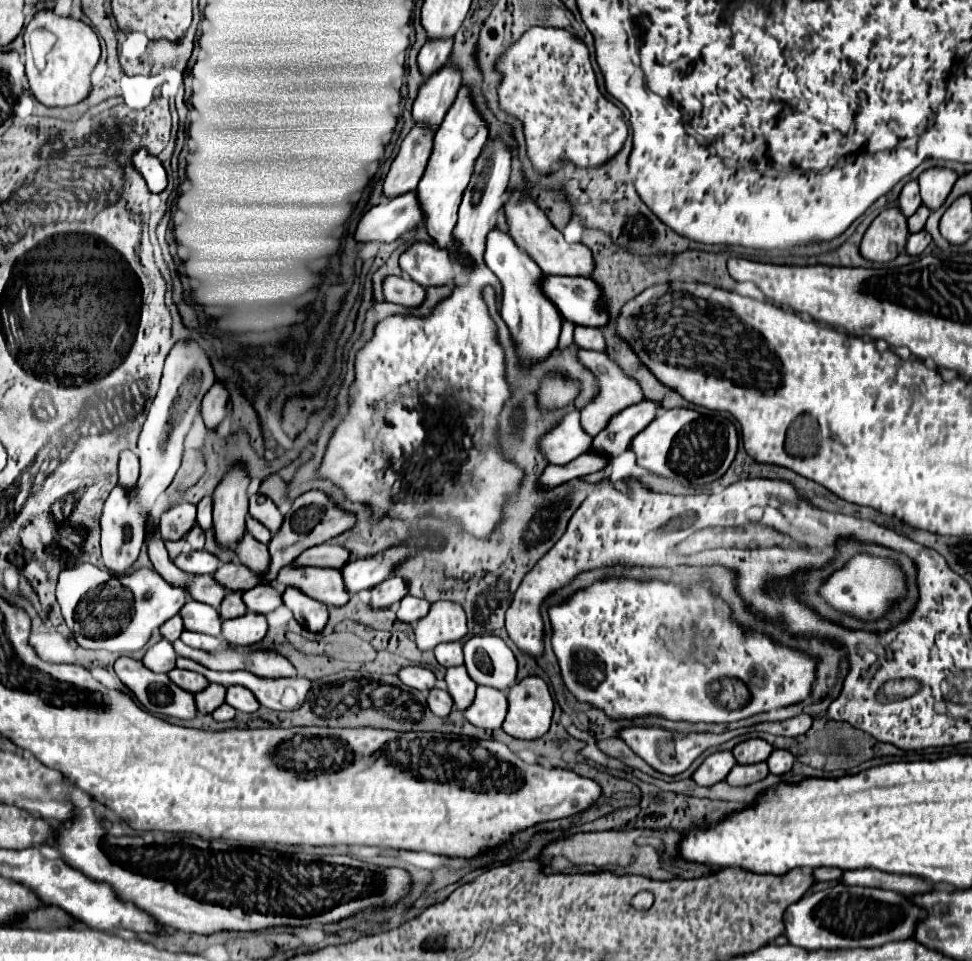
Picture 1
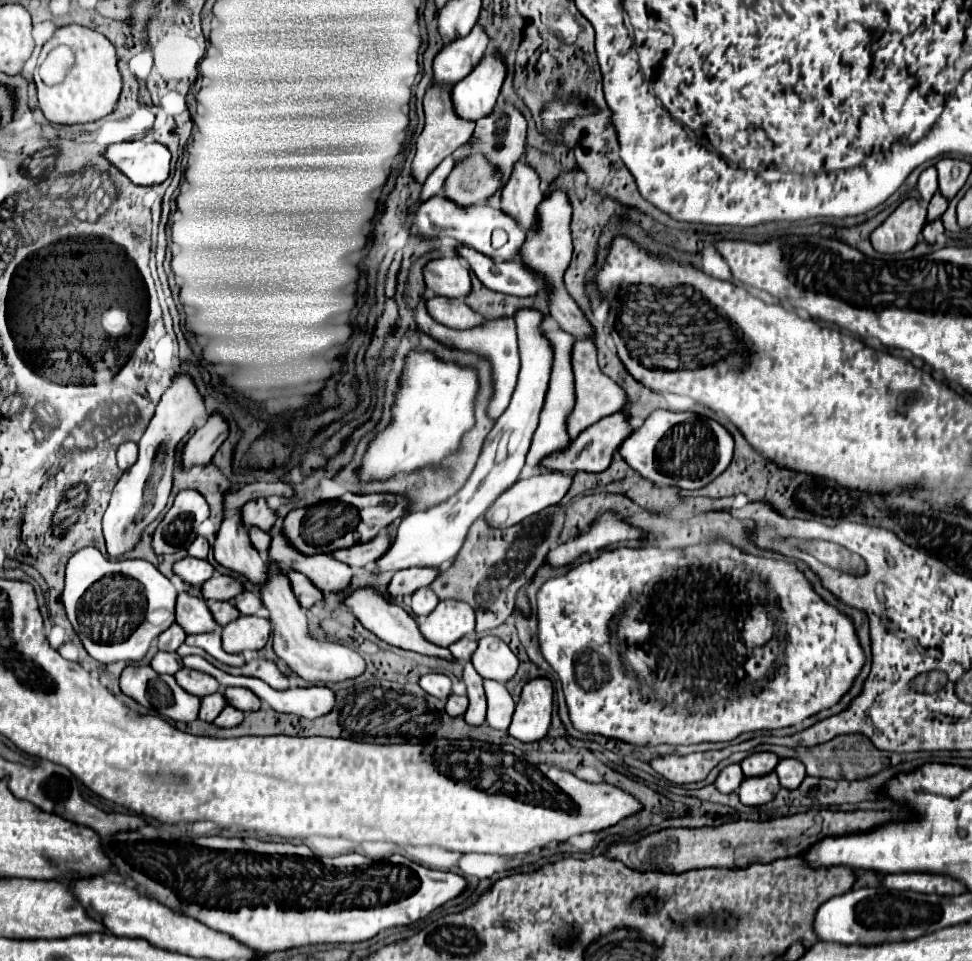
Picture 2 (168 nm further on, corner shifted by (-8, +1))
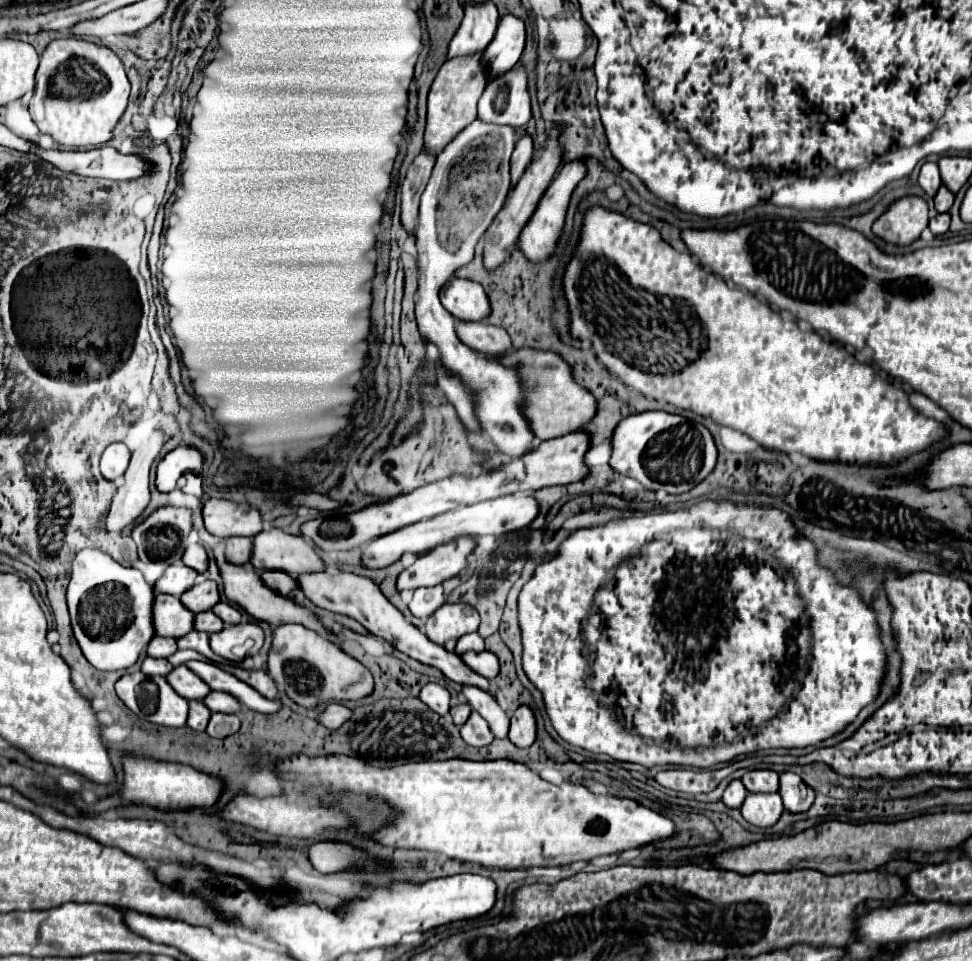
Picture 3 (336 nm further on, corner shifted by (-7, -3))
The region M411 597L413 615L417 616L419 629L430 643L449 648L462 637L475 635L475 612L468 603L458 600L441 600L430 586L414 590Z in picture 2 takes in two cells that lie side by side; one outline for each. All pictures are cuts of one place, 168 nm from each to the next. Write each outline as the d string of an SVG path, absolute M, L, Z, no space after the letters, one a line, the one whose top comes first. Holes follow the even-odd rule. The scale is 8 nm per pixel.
M430 586L420 587L414 590L411 597L412 612L414 616L417 616L417 619L429 615L431 611L434 611L434 608L441 600Z
M440 600L426 617L418 619L419 629L430 643L449 648L462 637L475 635L475 612L468 603Z

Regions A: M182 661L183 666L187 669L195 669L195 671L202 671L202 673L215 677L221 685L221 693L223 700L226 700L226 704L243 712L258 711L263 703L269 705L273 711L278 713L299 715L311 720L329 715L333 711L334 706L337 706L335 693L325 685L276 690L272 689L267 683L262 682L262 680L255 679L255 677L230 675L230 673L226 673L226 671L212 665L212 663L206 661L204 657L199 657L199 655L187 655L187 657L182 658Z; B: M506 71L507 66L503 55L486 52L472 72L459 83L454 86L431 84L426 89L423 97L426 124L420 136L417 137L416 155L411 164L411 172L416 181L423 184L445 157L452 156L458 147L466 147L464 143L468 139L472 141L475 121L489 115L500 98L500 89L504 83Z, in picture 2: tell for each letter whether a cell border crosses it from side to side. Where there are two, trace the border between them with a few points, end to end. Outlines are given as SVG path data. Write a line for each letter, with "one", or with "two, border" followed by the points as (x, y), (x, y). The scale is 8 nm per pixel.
A: two, border (222, 689), (226, 686), (242, 686), (252, 692), (261, 703)
B: two, border (453, 86), (451, 98), (454, 110), (463, 118), (471, 119), (474, 122)

